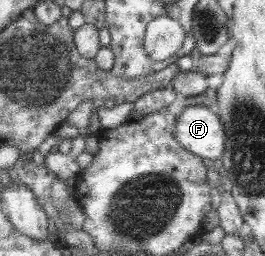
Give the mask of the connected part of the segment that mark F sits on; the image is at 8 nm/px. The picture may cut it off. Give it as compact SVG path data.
M185 106L176 116L173 138L180 148L199 158L216 160L221 157L225 132L215 109L202 106Z

